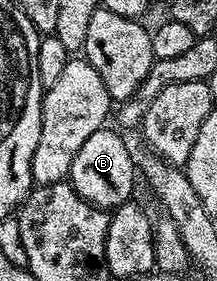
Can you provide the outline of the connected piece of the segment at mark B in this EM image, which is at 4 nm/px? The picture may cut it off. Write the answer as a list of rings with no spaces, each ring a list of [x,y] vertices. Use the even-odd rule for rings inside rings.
[[[102,128],[91,132],[91,136],[87,136],[83,148],[79,148],[79,152],[75,152],[75,160],[71,160],[71,168],[69,169],[68,181],[75,188],[75,192],[79,194],[81,199],[87,204],[97,206],[106,212],[112,212],[117,207],[122,206],[124,202],[130,201],[133,195],[133,174],[135,178],[135,158],[133,162],[133,154],[129,151],[129,146],[125,143],[125,138],[116,129]]]

